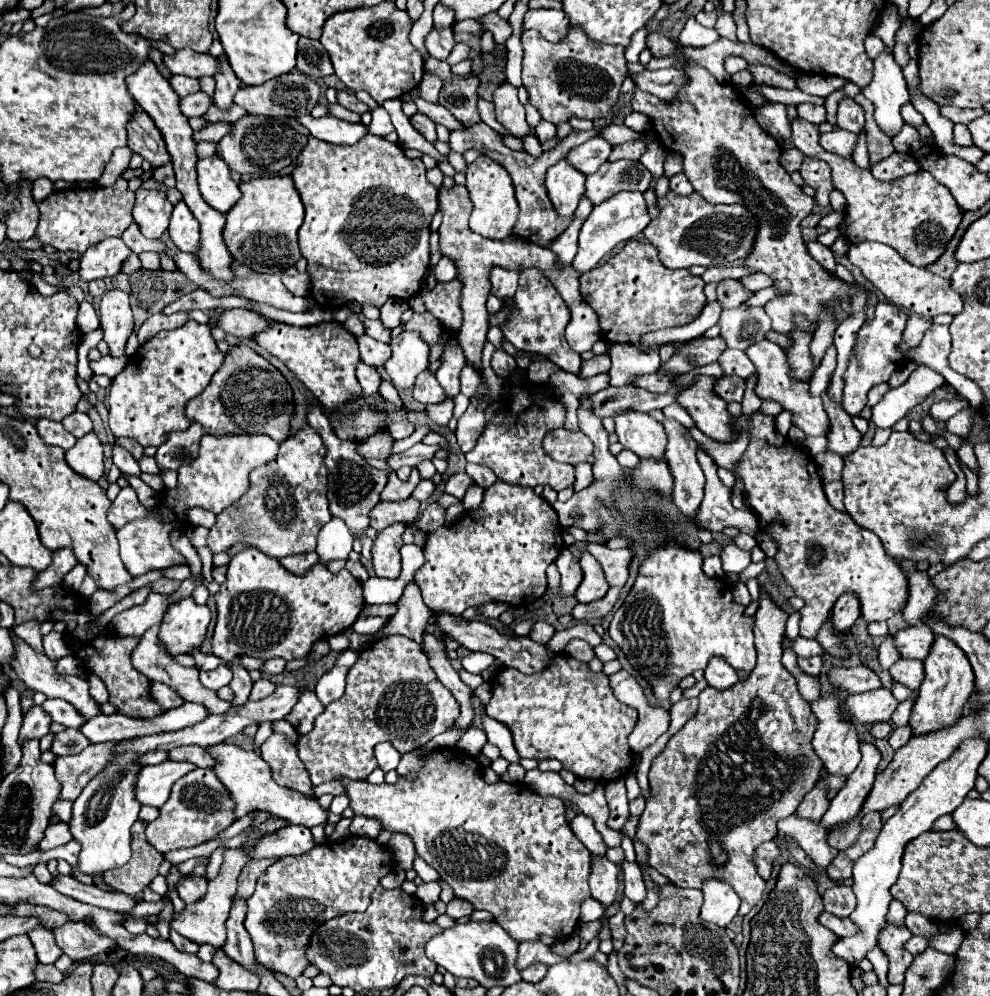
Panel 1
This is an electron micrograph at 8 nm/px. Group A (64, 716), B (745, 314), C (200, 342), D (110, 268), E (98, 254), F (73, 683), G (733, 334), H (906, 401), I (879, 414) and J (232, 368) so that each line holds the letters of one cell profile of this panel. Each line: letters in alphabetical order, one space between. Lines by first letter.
A
B G
C
D E
F
H I
J

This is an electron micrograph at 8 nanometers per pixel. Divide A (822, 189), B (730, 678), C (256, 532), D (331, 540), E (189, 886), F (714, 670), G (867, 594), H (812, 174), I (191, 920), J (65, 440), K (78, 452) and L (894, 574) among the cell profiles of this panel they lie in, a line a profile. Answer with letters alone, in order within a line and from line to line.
A H
B F
C
D
E
G L
I
J
K

